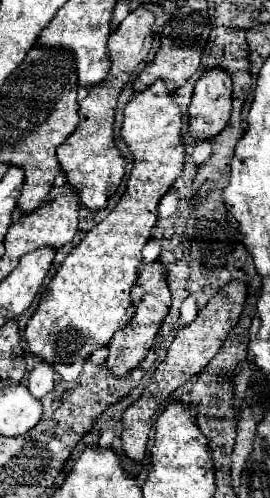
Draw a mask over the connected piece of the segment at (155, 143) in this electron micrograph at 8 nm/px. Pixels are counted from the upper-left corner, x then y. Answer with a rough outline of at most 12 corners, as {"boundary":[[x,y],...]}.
{"boundary":[[163,80],[123,108],[113,212],[63,260],[25,328],[47,364],[131,322],[157,204],[183,166]]}

